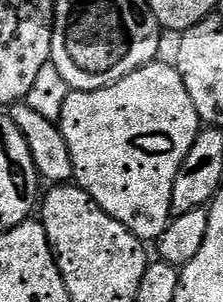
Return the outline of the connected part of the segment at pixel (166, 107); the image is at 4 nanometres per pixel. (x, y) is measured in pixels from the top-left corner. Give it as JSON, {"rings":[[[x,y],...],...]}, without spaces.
{"rings":[[[156,60],[145,64],[145,68],[137,68],[137,72],[129,72],[129,76],[100,90],[71,90],[57,121],[60,132],[65,136],[65,144],[69,144],[69,156],[73,160],[75,169],[74,181],[106,214],[113,216],[113,220],[117,220],[122,226],[129,228],[129,232],[133,232],[133,236],[137,236],[147,244],[158,240],[161,232],[165,232],[168,222],[173,217],[171,212],[173,184],[177,180],[177,172],[181,168],[185,156],[189,156],[189,148],[193,148],[193,140],[197,140],[201,129],[197,108],[193,108],[193,100],[189,100],[189,92],[185,92],[185,80],[181,80],[179,69],[170,61],[163,61]]]}

